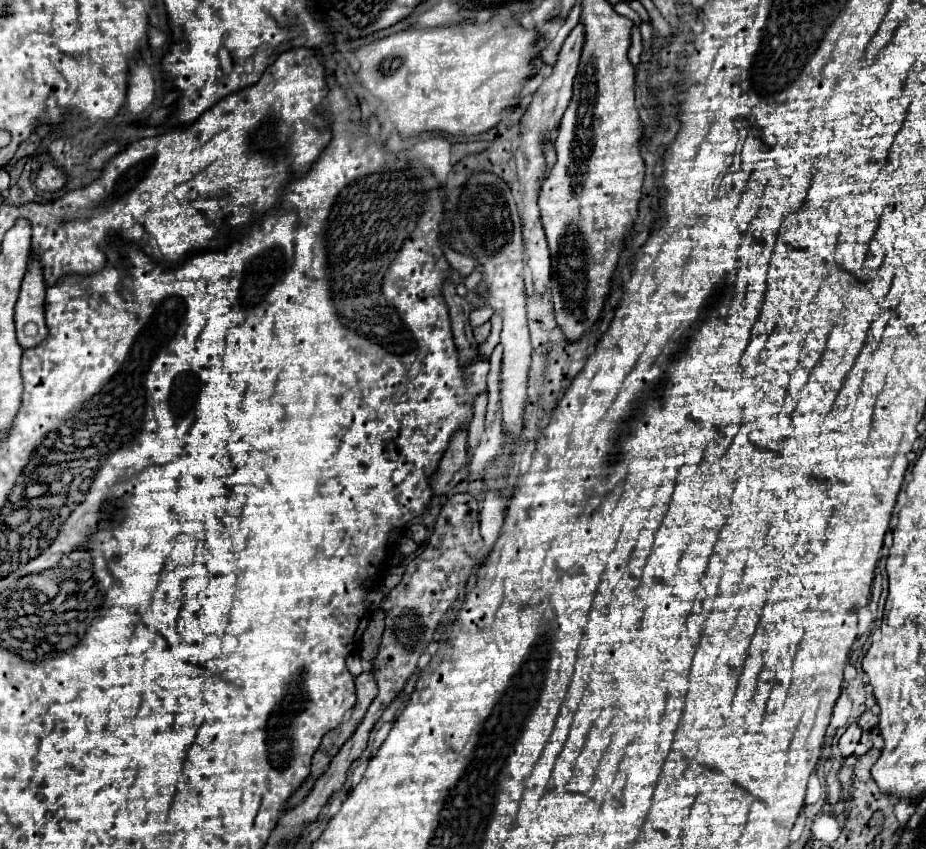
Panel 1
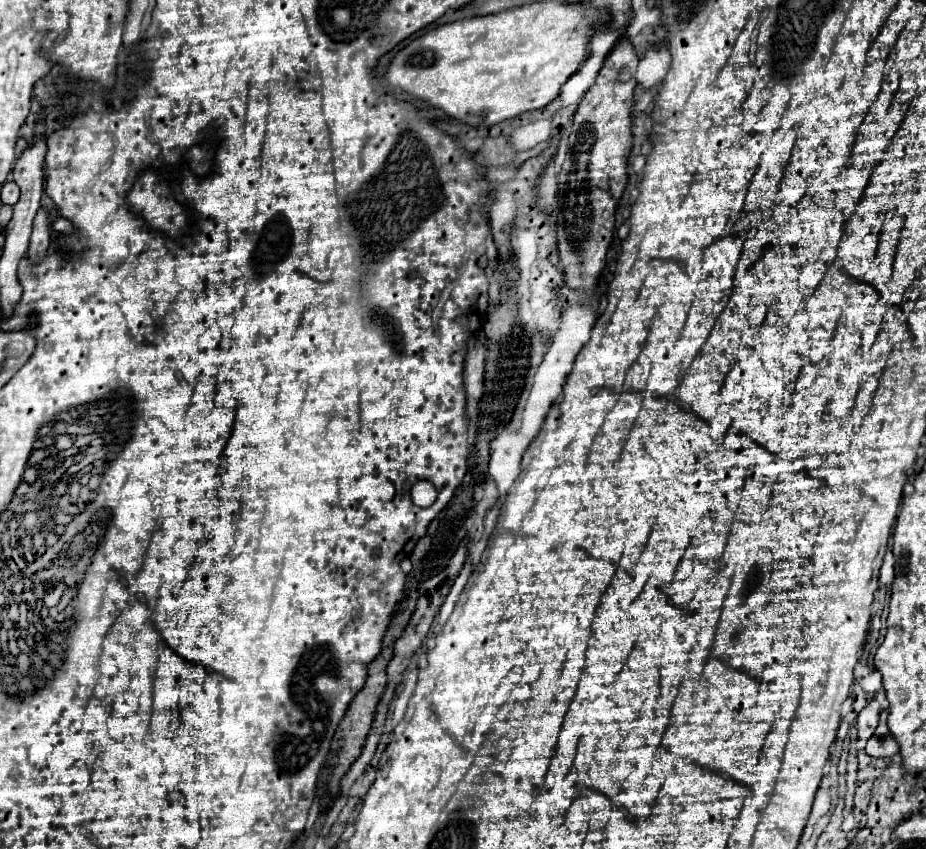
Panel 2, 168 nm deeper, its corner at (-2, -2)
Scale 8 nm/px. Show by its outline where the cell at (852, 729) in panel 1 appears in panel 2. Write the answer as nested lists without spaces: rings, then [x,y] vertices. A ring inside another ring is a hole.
[[[872,700],[860,714],[858,714],[858,720],[856,720],[856,730],[858,730],[858,740],[860,742],[866,742],[876,724],[878,724],[878,714],[880,714],[880,704],[876,700]]]

